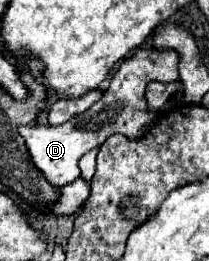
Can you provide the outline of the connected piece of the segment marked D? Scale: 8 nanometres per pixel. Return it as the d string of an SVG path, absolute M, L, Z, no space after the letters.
M138 50L132 58L122 62L118 72L110 80L110 88L90 110L86 110L80 116L74 116L72 120L60 126L40 126L40 124L20 126L20 136L24 138L34 164L42 170L46 180L50 180L50 184L58 188L74 182L80 176L78 160L86 152L90 152L92 148L98 148L112 134L122 134L128 140L142 138L150 130L150 126L154 126L160 114L174 110L172 104L160 110L148 108L146 86L152 80L164 82L164 84L178 80L178 54L174 50L166 50L166 52Z

